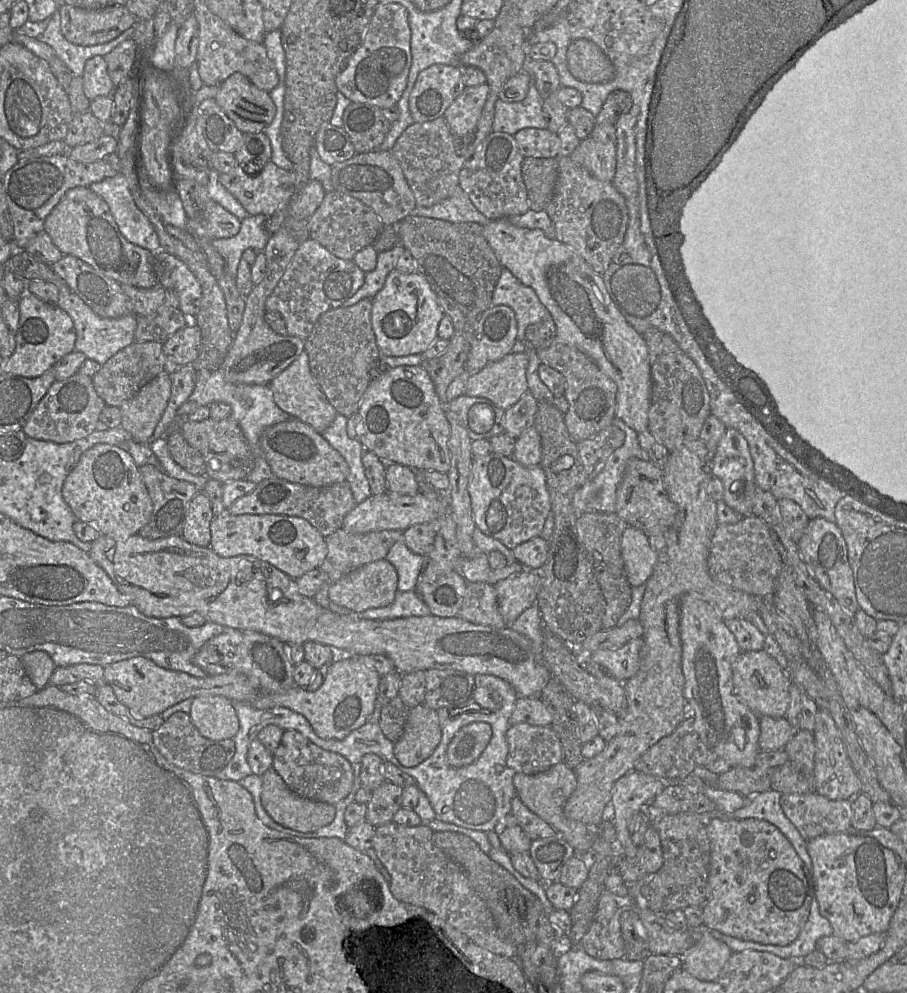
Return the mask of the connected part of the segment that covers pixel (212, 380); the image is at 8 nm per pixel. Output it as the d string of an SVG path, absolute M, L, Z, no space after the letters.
M222 367L216 371L202 369L198 373L196 372L195 388L189 399L178 408L177 414L190 415L198 408L203 406L209 407L214 402L223 402L231 407L232 417L239 423L243 435L255 458L254 469L246 480L258 484L265 479L274 477L262 450L260 436L265 428L288 421L293 417L282 411L276 405L269 385L233 384L225 379Z

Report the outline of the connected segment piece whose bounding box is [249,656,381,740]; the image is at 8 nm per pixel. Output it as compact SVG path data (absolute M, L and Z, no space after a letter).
M338 656L330 665L322 685L311 692L294 686L284 693L262 694L249 703L259 710L286 707L303 715L323 739L342 740L368 721L375 708L381 675L356 657Z

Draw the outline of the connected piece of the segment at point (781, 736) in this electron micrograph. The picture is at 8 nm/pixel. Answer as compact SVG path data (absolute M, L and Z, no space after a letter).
M759 716L759 723L759 747L761 751L783 750L795 732L786 717Z

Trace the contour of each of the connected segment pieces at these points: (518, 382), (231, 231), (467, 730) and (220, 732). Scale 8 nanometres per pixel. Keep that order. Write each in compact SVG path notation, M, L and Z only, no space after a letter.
M526 352L509 353L487 364L465 380L465 394L486 398L504 411L512 407L528 391Z
M213 200L204 207L201 220L188 218L186 230L194 237L210 239L235 236L241 227L241 220Z
M484 722L471 723L461 728L448 745L448 764L454 768L472 764L487 747L491 737L492 728Z
M223 696L195 697L189 716L200 734L210 740L232 739L239 730L234 704Z

